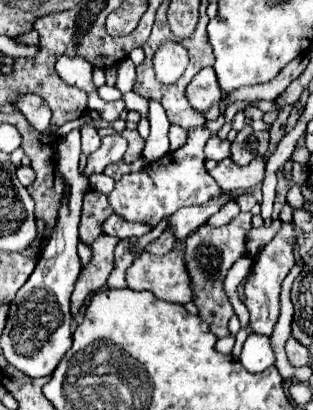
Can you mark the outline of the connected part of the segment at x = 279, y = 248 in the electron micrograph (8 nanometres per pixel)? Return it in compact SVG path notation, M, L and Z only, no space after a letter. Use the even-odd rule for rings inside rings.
M282 224L278 234L268 242L262 252L254 258L252 272L244 282L244 306L250 312L250 328L256 334L270 336L274 330L274 324L278 322L280 316L280 288L282 280L294 266L294 254L292 254L292 238L294 238L294 226L292 224Z

